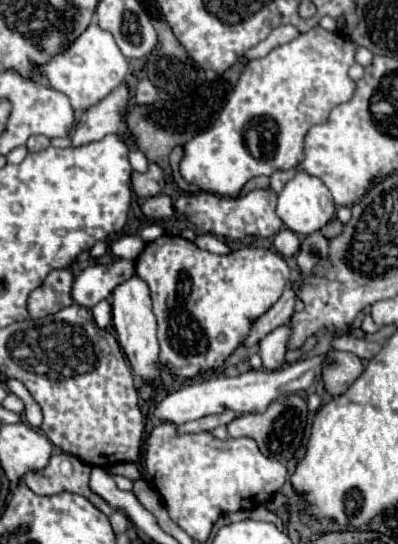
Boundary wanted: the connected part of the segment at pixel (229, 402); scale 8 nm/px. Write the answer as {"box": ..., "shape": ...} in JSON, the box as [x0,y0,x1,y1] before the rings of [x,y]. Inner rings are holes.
{"box":[154,357,324,423],"shape":[[[312,357],[308,361],[296,361],[284,366],[280,371],[246,371],[236,377],[214,377],[206,379],[194,385],[186,385],[170,395],[164,397],[164,401],[154,409],[154,415],[172,421],[172,423],[186,423],[192,419],[200,419],[214,413],[224,413],[232,409],[238,415],[244,413],[262,413],[280,393],[295,393],[304,391],[310,387],[314,377],[320,373],[324,363],[324,357]]]}

